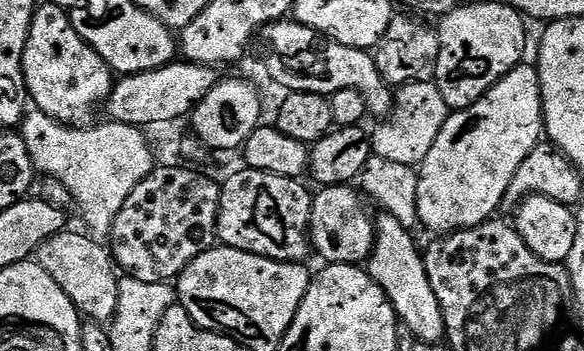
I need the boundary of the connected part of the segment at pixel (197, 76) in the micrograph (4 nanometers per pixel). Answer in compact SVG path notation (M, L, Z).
M175 61L155 71L145 71L139 75L119 78L104 104L104 111L113 122L129 127L147 129L156 121L175 120L176 117L190 115L204 97L220 82L219 72L213 67L199 63Z

